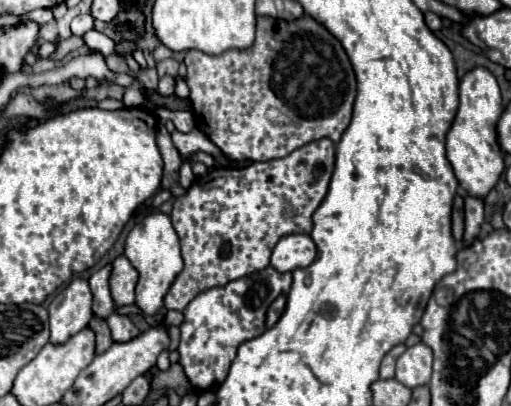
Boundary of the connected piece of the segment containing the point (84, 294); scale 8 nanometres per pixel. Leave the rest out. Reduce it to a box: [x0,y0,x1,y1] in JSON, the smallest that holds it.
[48,278,92,344]

